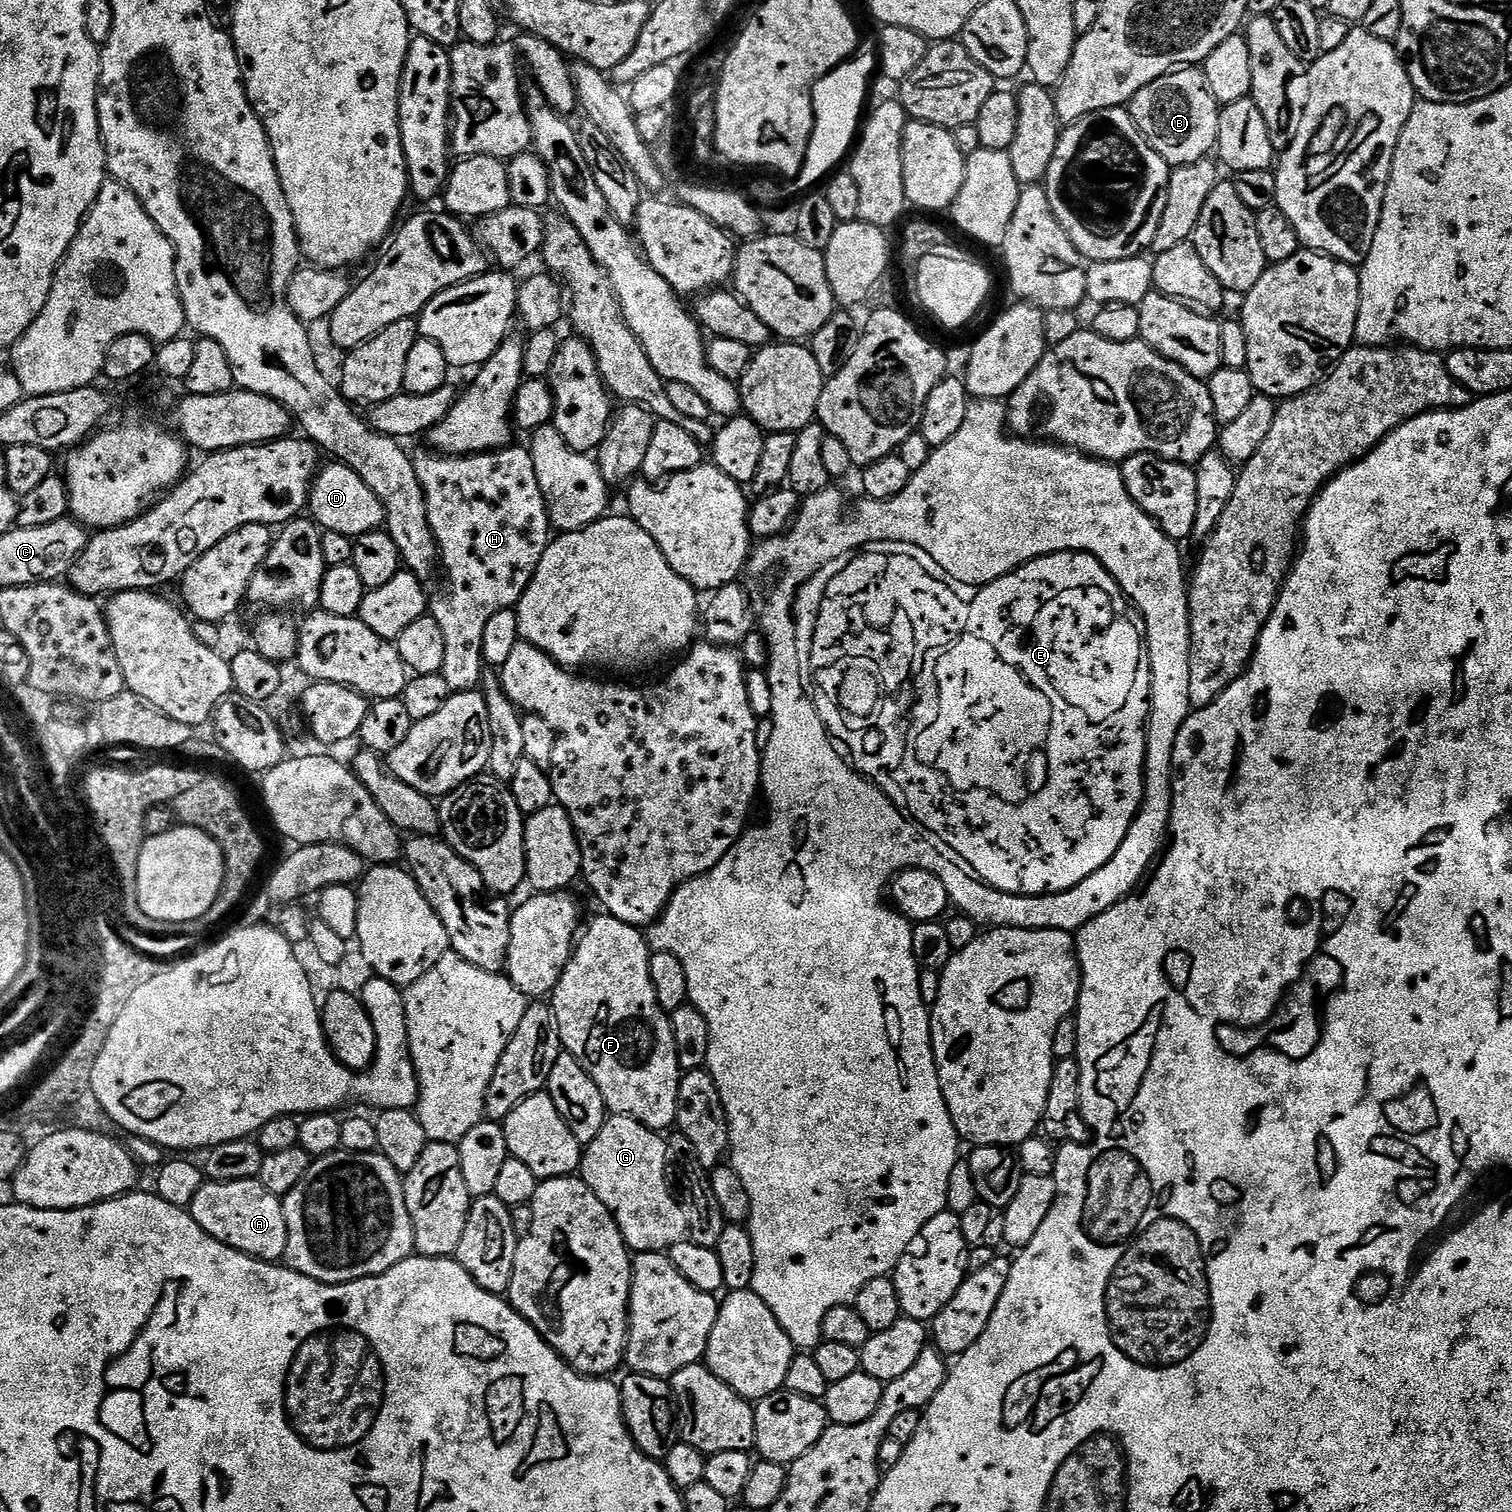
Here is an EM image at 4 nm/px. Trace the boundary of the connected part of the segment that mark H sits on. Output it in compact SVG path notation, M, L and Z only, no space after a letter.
M516 447L497 448L494 452L480 452L476 456L417 455L412 461L426 498L430 530L434 530L436 545L440 547L442 572L448 575L448 596L440 596L437 600L435 597L430 604L430 614L438 622L446 642L440 675L446 678L446 686L450 686L454 694L481 687L486 671L482 654L486 622L490 622L494 614L519 604L550 543L548 506L538 484L534 460L527 447Z

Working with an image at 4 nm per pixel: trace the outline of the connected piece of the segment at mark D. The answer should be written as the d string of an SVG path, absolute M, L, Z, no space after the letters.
M328 462L325 468L323 465L317 471L310 493L310 516L323 531L353 538L384 528L384 507L378 502L374 490L362 482L358 473L339 462Z

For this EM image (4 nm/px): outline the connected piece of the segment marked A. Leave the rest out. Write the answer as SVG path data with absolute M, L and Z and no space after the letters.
M259 1178L242 1182L208 1180L202 1190L194 1194L190 1211L194 1222L198 1222L198 1226L202 1226L202 1230L206 1230L206 1234L218 1242L253 1256L255 1260L284 1260L288 1241L284 1201L281 1197L270 1194L270 1190L262 1186Z

